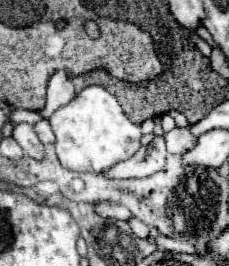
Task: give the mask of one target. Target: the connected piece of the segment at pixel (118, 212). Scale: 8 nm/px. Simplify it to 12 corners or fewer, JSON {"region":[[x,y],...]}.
{"region":[[110,202],[95,204],[95,212],[103,218],[128,221],[131,212]]}

